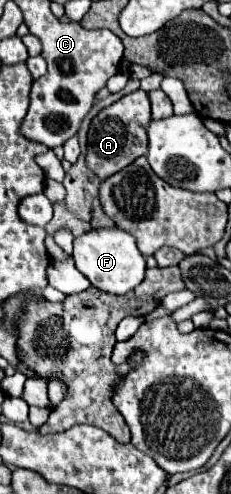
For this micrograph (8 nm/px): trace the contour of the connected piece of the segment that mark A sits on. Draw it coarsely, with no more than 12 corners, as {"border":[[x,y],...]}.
{"border":[[135,90],[87,132],[87,168],[105,180],[147,150],[151,102]]}

